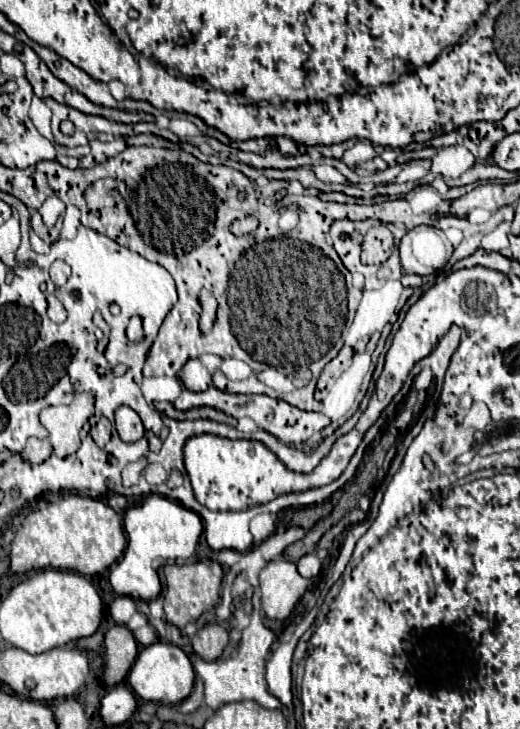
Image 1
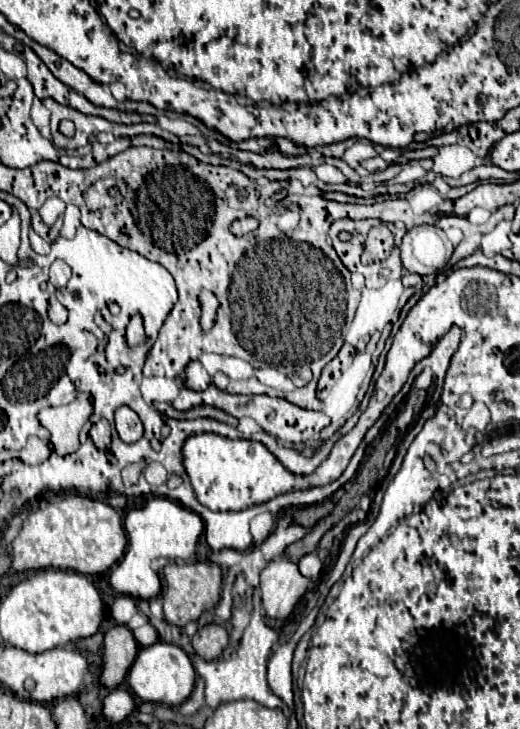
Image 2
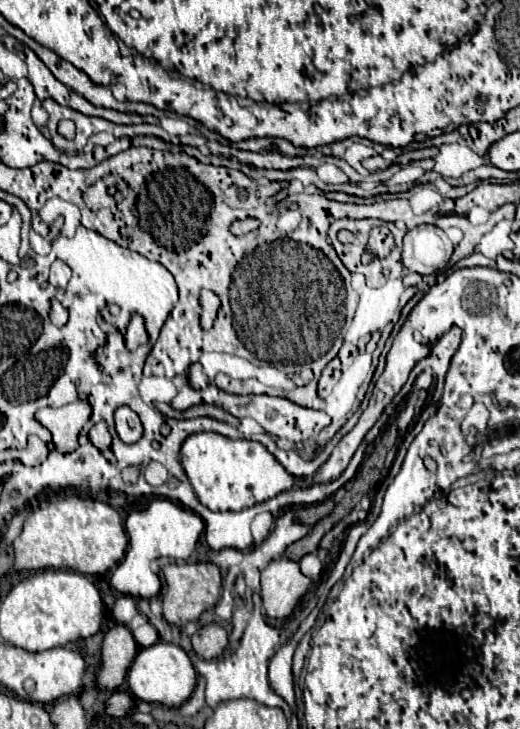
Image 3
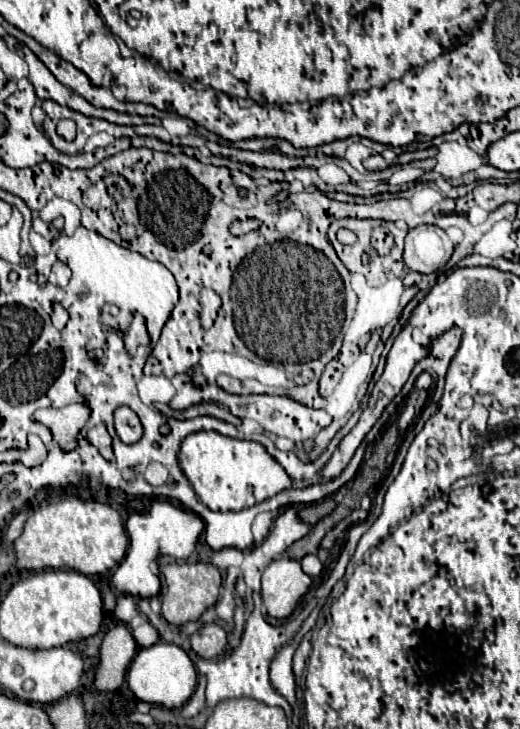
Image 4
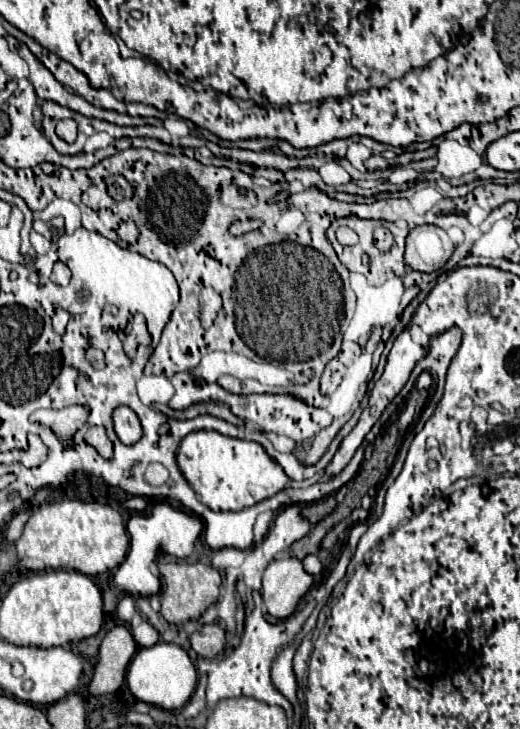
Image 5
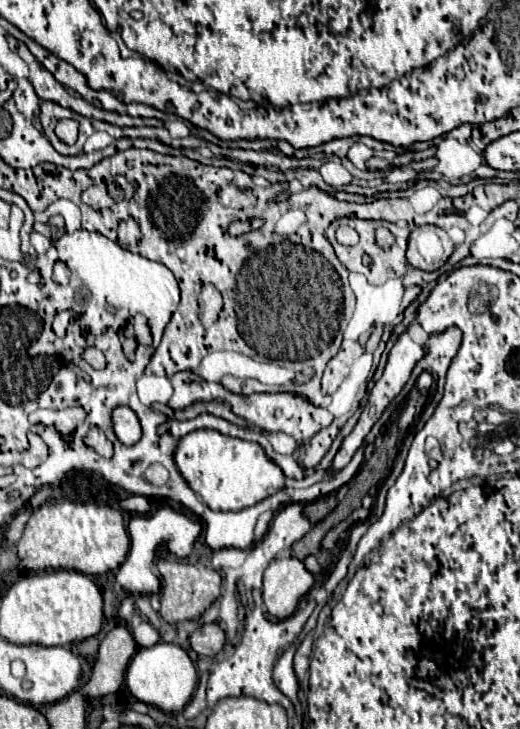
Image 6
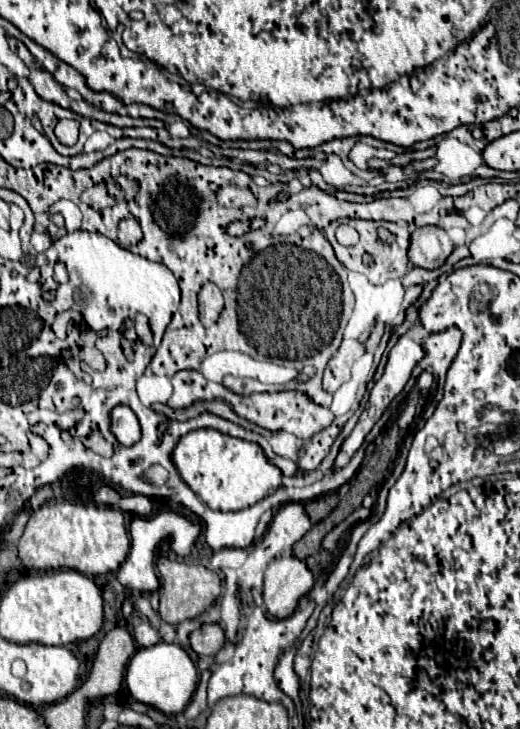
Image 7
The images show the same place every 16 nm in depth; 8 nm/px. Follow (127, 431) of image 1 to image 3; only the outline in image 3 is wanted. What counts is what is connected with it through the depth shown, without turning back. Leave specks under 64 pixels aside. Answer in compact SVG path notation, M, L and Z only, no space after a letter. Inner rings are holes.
M120 406L114 412L116 420L116 432L122 442L134 444L143 436L143 426L136 412L132 412L128 406Z

